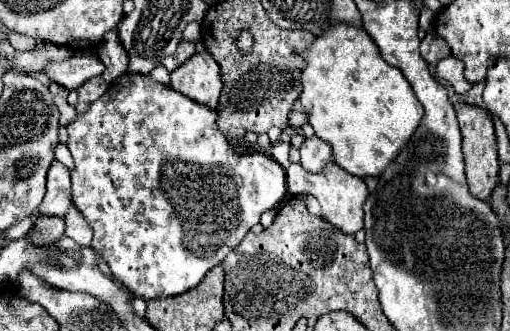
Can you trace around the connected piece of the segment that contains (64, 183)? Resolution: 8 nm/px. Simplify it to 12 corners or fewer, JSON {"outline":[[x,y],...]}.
{"outline":[[53,161],[41,215],[63,217],[71,205],[69,169]]}

